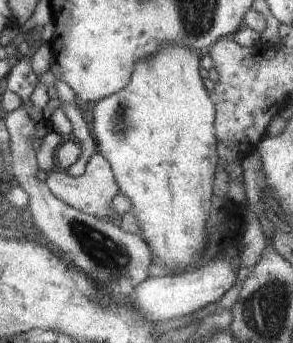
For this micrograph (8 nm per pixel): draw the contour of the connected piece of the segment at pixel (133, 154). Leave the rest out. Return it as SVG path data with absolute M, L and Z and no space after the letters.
M163 45L159 47L159 51L153 55L153 59L145 59L145 61L137 61L133 65L133 71L131 71L131 78L129 83L125 85L124 89L121 89L118 93L113 93L109 97L101 99L95 109L93 109L93 129L91 129L91 135L97 143L97 152L101 153L111 169L113 169L113 175L117 179L117 185L119 185L119 192L123 193L129 201L131 201L131 211L141 227L142 241L147 243L149 251L151 251L152 262L161 266L161 268L169 271L188 271L201 265L206 260L206 254L203 253L205 249L205 225L207 225L207 219L209 219L209 213L211 213L211 195L213 185L215 183L215 171L217 171L218 154L217 154L217 139L215 132L215 111L214 104L211 100L210 94L203 85L203 79L199 74L200 61L204 52L199 53L188 49L187 47L181 47L181 45Z

